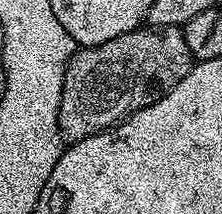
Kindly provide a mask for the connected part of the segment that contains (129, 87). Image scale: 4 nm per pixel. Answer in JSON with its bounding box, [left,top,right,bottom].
[59,26,195,144]

